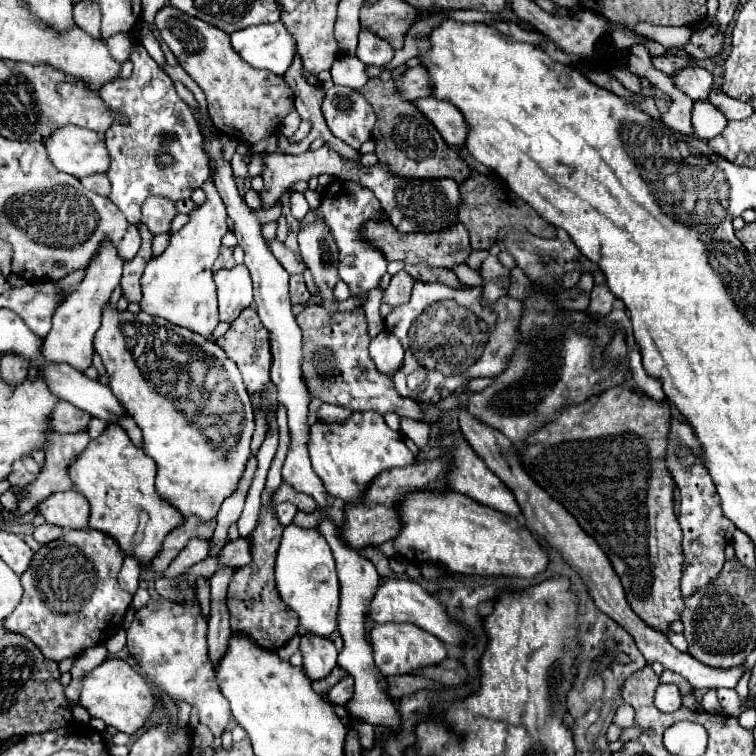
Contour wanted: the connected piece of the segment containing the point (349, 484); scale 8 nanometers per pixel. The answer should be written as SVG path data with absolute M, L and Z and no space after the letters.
M372 410L352 412L344 422L316 422L310 426L308 452L314 472L324 482L326 492L344 502L360 500L360 492L368 488L368 480L382 470L414 464L414 454L404 444L400 432L386 426L384 416Z

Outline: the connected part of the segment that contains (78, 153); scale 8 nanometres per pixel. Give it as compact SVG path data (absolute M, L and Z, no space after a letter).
M80 126L56 128L44 142L48 160L60 172L72 174L76 178L108 172L108 150L100 134L84 130Z

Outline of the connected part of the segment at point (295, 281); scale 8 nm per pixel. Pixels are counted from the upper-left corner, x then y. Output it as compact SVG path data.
M294 274L290 276L290 300L294 304L298 302L308 302L308 290L306 290L306 284L304 284L304 276L302 274Z

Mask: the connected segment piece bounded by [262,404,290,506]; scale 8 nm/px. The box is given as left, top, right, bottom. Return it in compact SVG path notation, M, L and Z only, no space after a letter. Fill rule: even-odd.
M284 404L278 406L278 426L280 426L280 446L278 446L278 452L276 452L276 456L274 456L274 460L272 460L268 478L266 478L266 486L264 486L264 492L262 492L262 506L268 506L268 502L270 502L270 498L272 498L272 492L276 492L276 488L282 484L280 468L282 468L282 462L284 462L284 458L286 458L288 444L290 444Z

